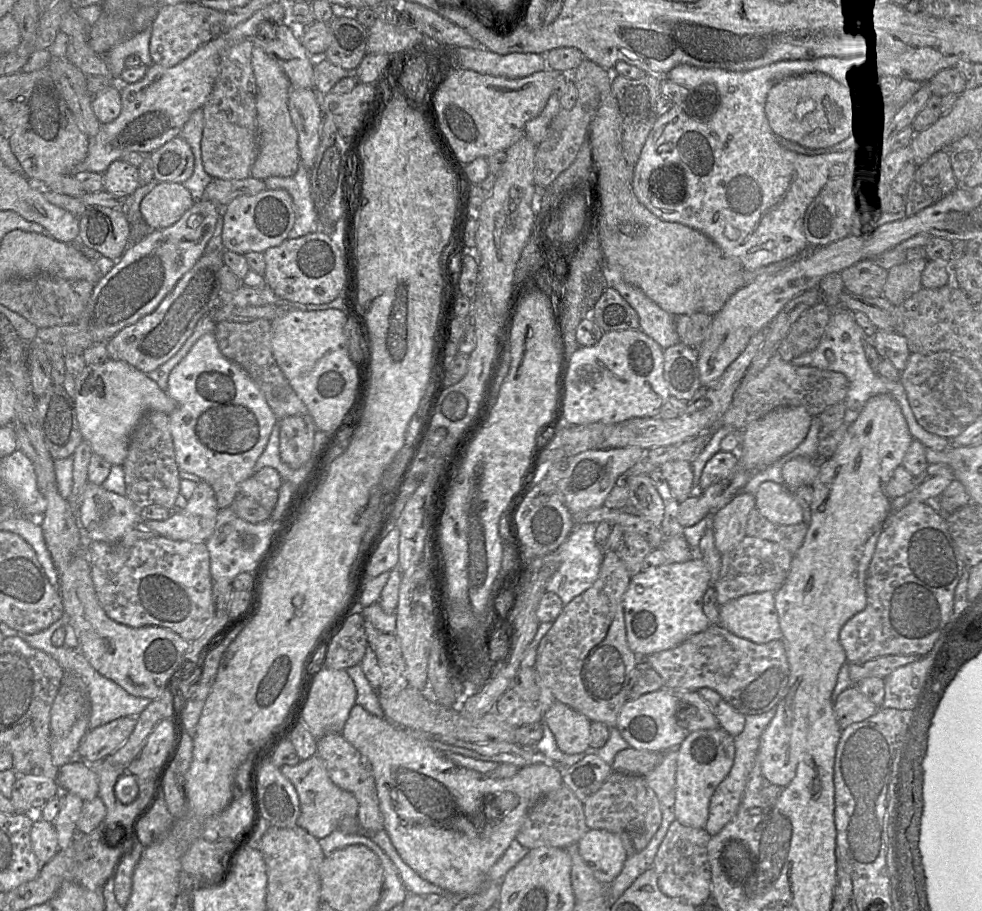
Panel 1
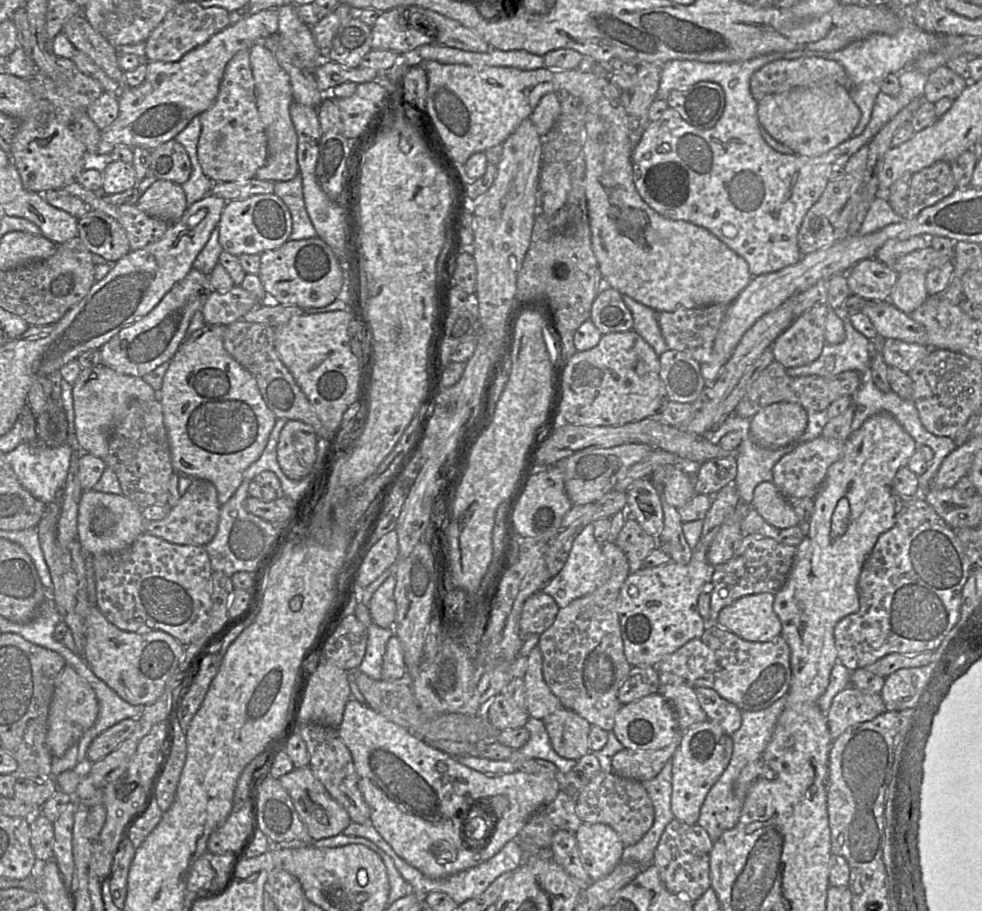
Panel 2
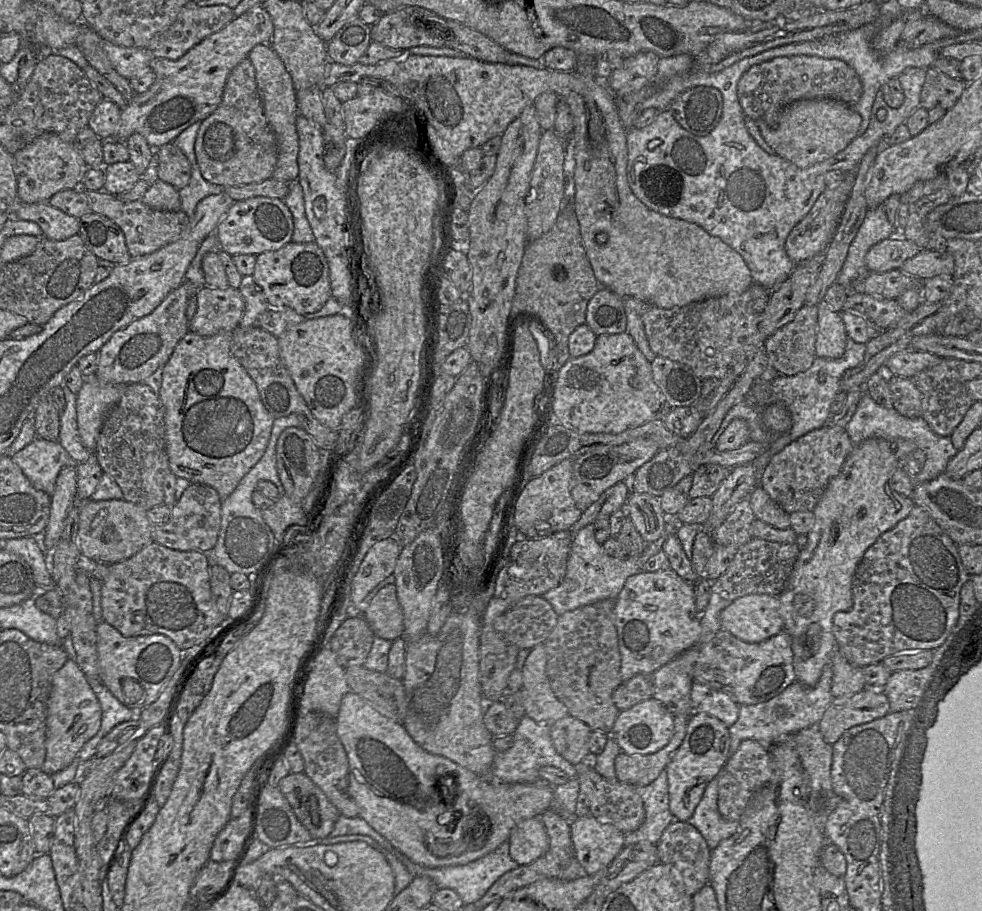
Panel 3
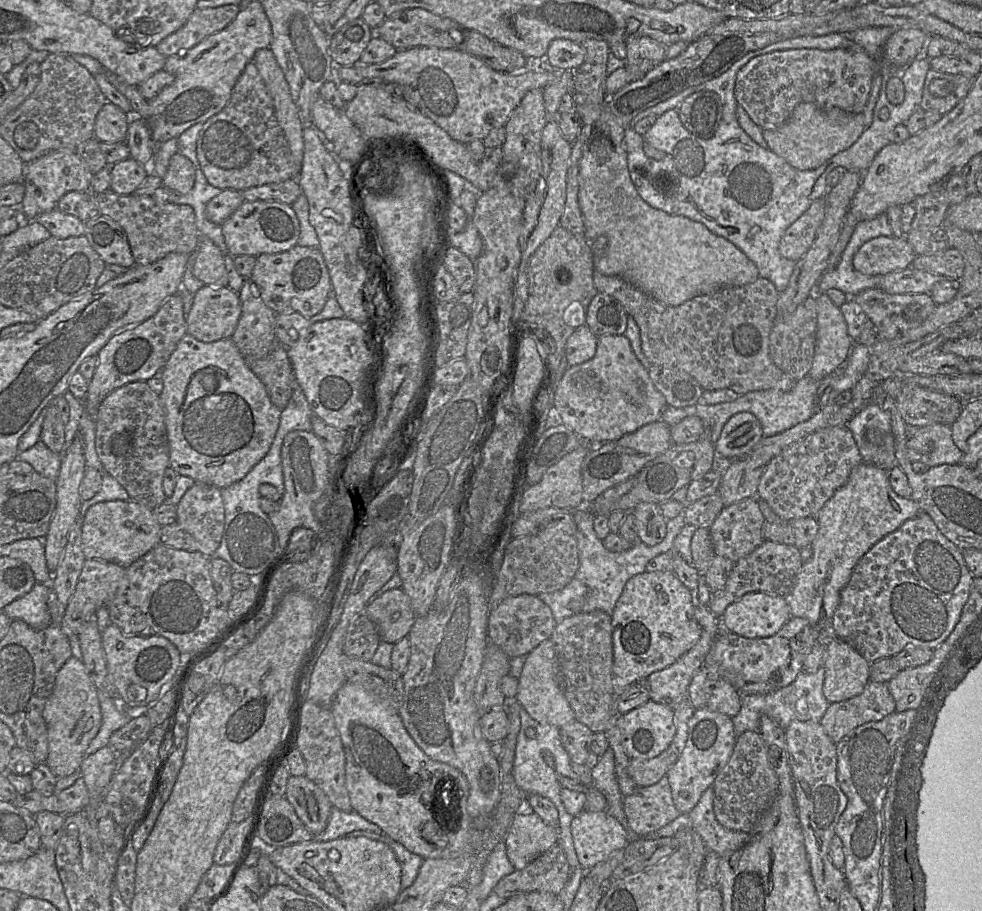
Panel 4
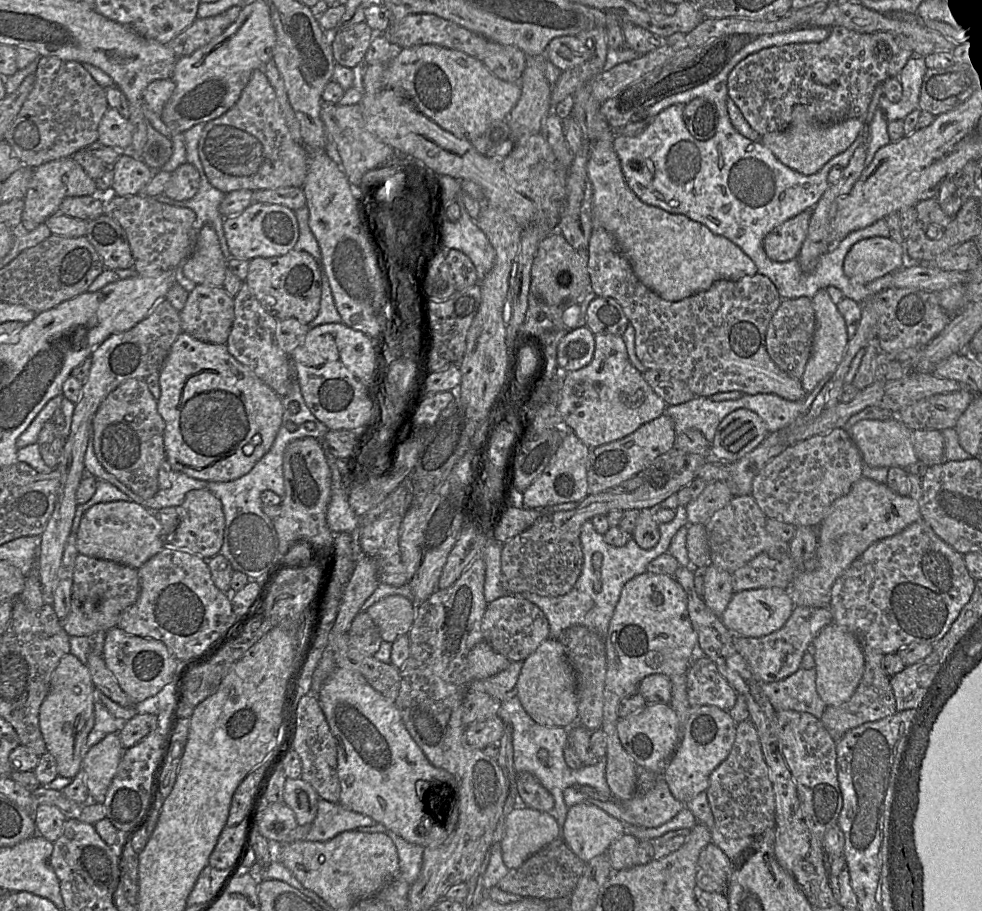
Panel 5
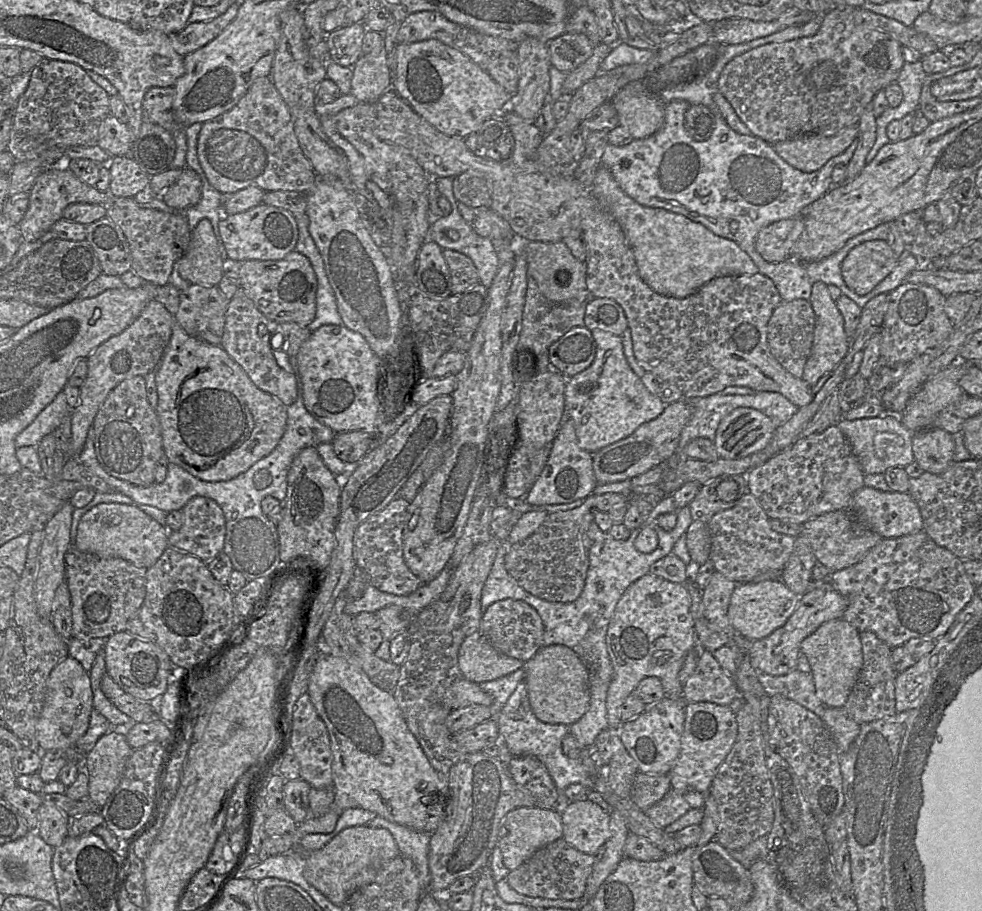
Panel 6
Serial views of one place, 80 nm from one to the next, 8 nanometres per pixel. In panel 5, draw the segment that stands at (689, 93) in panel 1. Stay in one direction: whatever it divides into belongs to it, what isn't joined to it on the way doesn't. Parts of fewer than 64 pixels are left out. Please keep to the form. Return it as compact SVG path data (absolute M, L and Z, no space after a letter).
M695 98L683 106L683 120L694 138L700 141L708 140L716 131L716 107L706 99Z

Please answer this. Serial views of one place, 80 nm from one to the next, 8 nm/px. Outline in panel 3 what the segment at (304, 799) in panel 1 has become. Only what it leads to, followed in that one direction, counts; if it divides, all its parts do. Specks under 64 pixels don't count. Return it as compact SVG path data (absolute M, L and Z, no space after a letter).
M304 772L289 773L278 787L313 839L329 836L340 813Z

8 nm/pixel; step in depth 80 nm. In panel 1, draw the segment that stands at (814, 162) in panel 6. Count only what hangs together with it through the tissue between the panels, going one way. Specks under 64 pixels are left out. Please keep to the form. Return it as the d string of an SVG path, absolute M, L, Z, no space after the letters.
M812 72L775 84L765 102L768 125L776 137L810 149L830 148L845 140L855 124L857 109L850 93L830 76Z

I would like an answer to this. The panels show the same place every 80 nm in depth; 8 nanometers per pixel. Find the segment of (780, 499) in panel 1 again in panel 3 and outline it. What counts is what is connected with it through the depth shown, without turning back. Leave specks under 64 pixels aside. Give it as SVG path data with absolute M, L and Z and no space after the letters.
M760 486L752 490L747 498L756 519L778 529L790 528L790 516Z

